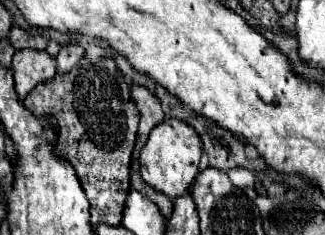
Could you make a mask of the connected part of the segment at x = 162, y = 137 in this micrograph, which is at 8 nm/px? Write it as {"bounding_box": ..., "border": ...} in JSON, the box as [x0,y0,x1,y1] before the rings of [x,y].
{"bounding_box":[139,119,201,199],"border":[[[175,119],[175,127],[167,121],[159,123],[151,129],[145,147],[141,149],[139,163],[141,163],[141,179],[153,187],[155,191],[165,193],[167,197],[175,199],[189,191],[193,177],[199,173],[199,157],[201,157],[201,139],[193,127]]]}

